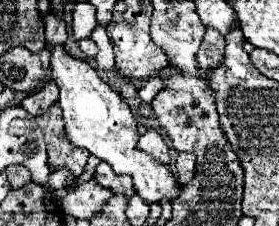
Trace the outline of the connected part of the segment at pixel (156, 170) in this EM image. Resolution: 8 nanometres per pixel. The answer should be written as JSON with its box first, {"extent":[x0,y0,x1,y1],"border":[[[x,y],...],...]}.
{"extent":[50,46,180,204],"border":[[[50,46],[50,50],[52,50],[50,74],[60,88],[60,108],[64,114],[66,138],[74,146],[86,148],[96,158],[106,160],[112,166],[114,174],[118,176],[128,174],[134,180],[134,188],[144,202],[152,204],[160,202],[162,198],[174,200],[176,194],[180,192],[180,186],[176,184],[172,172],[150,154],[138,150],[136,118],[130,106],[120,98],[118,92],[114,92],[108,84],[102,82],[102,78],[88,62],[72,58],[70,54],[64,52],[62,46]]]}

